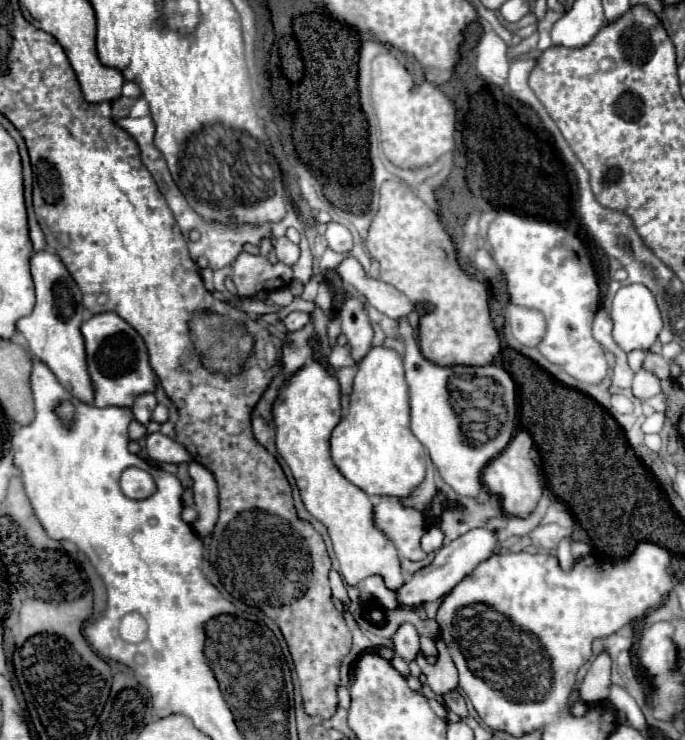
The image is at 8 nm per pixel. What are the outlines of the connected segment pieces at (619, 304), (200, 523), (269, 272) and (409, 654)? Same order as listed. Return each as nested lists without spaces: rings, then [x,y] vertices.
[[[639,283],[623,285],[617,291],[611,303],[611,319],[613,319],[613,339],[623,351],[633,351],[633,349],[647,351],[657,341],[657,335],[663,327],[663,319],[661,319],[653,293],[645,285],[639,285]]]
[[[197,463],[189,467],[189,475],[193,477],[193,495],[199,511],[199,519],[193,523],[193,527],[201,537],[205,537],[213,531],[219,517],[219,493],[215,477]]]
[[[241,251],[233,261],[231,279],[239,291],[239,297],[251,297],[259,291],[287,287],[293,281],[293,269],[281,261],[271,263],[269,257]]]
[[[403,623],[391,637],[393,649],[405,661],[413,661],[419,653],[419,633],[411,623]]]

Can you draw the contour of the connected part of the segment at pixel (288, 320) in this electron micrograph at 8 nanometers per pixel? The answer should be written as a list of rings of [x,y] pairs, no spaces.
[[[295,311],[295,313],[289,313],[285,319],[283,319],[283,325],[287,331],[297,331],[301,327],[305,327],[309,323],[309,315],[307,313],[301,313],[301,311]]]

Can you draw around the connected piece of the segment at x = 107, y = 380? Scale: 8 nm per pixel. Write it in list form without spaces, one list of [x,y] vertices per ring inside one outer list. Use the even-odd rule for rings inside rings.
[[[117,313],[93,315],[81,325],[81,335],[85,339],[87,371],[97,407],[131,407],[139,395],[155,391],[157,381],[149,365],[147,347],[141,335]]]

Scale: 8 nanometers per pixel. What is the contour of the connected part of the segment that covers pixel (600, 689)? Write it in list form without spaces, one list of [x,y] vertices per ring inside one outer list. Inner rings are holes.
[[[603,651],[593,659],[593,663],[579,687],[579,699],[585,703],[597,703],[597,701],[607,699],[609,685],[611,685],[609,673],[611,673],[611,657],[609,657],[609,653]]]

